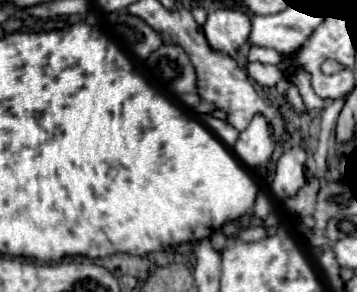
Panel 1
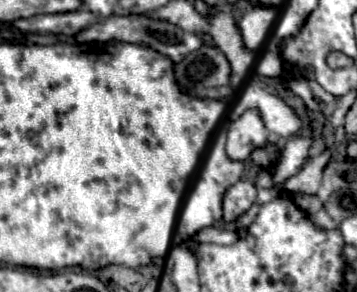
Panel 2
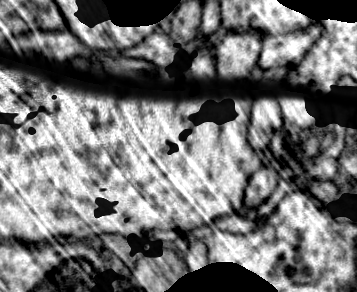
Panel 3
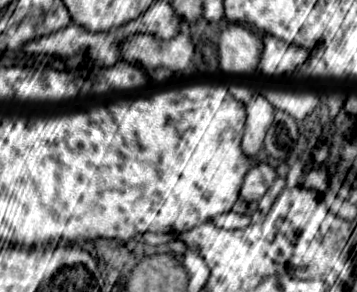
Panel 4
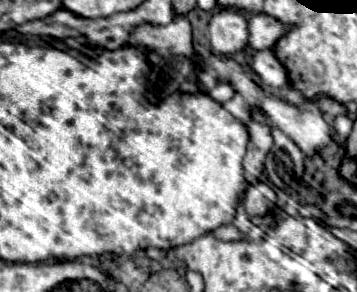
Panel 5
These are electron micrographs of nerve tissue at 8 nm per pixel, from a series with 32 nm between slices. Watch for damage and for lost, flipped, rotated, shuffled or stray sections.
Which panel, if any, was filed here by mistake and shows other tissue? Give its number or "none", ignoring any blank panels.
none

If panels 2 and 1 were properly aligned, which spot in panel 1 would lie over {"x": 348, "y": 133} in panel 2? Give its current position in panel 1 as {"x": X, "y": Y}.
{"x": 338, "y": 148}

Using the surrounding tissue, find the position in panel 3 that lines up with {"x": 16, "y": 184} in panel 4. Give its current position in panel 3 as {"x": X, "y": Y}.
{"x": 22, "y": 190}

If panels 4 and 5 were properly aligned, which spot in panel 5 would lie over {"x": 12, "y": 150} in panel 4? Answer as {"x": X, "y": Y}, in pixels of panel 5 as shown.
{"x": 19, "y": 193}

